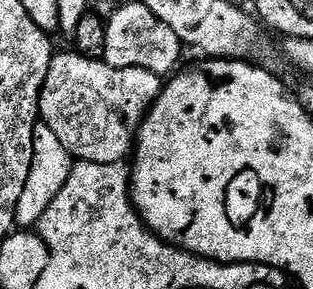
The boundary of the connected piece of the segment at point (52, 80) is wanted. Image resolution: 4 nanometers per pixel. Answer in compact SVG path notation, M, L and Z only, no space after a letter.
M67 49L63 55L62 52L55 54L50 60L48 75L44 77L44 85L38 98L38 114L41 122L56 134L60 145L64 145L64 149L75 160L112 165L123 162L131 154L138 128L142 126L142 121L150 112L152 104L158 100L163 86L163 76L148 69L110 67L102 59L89 59Z

